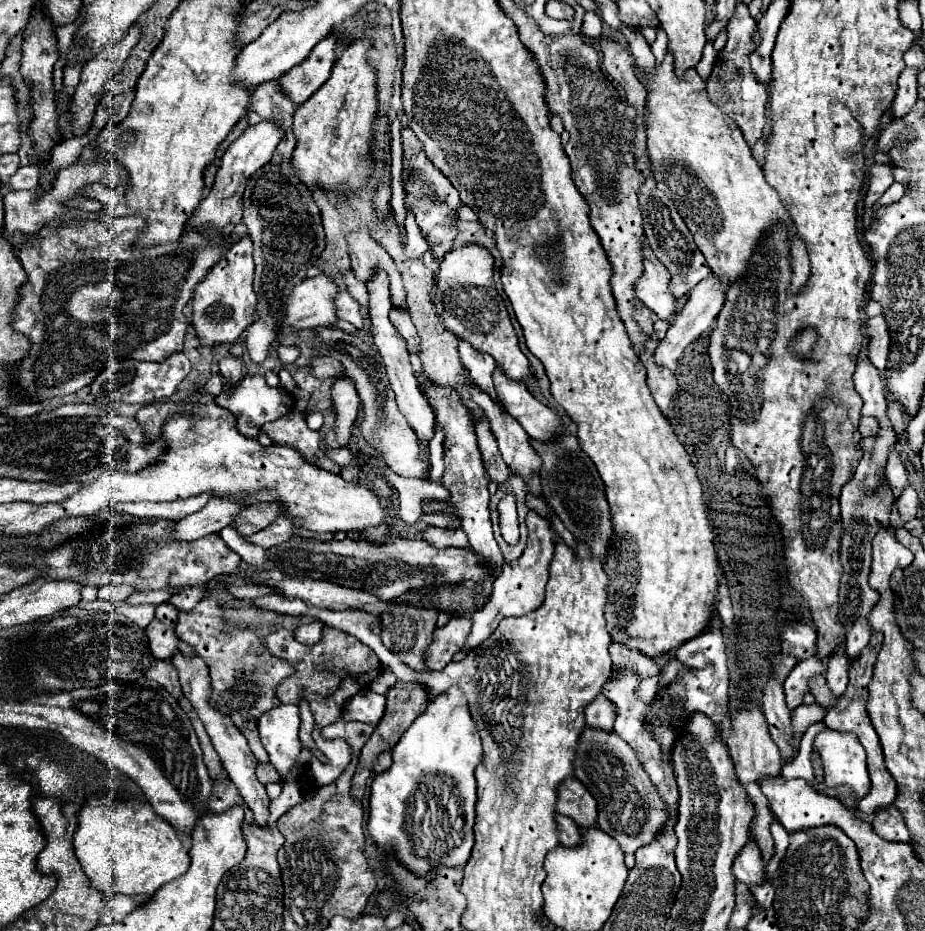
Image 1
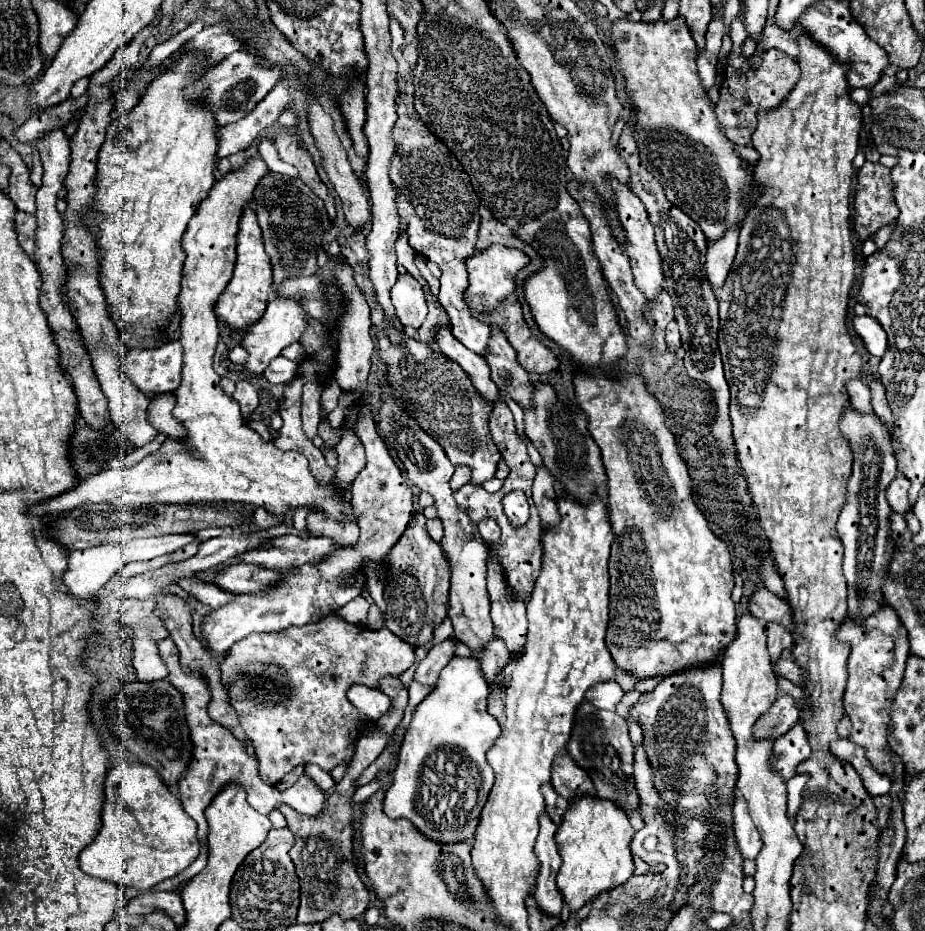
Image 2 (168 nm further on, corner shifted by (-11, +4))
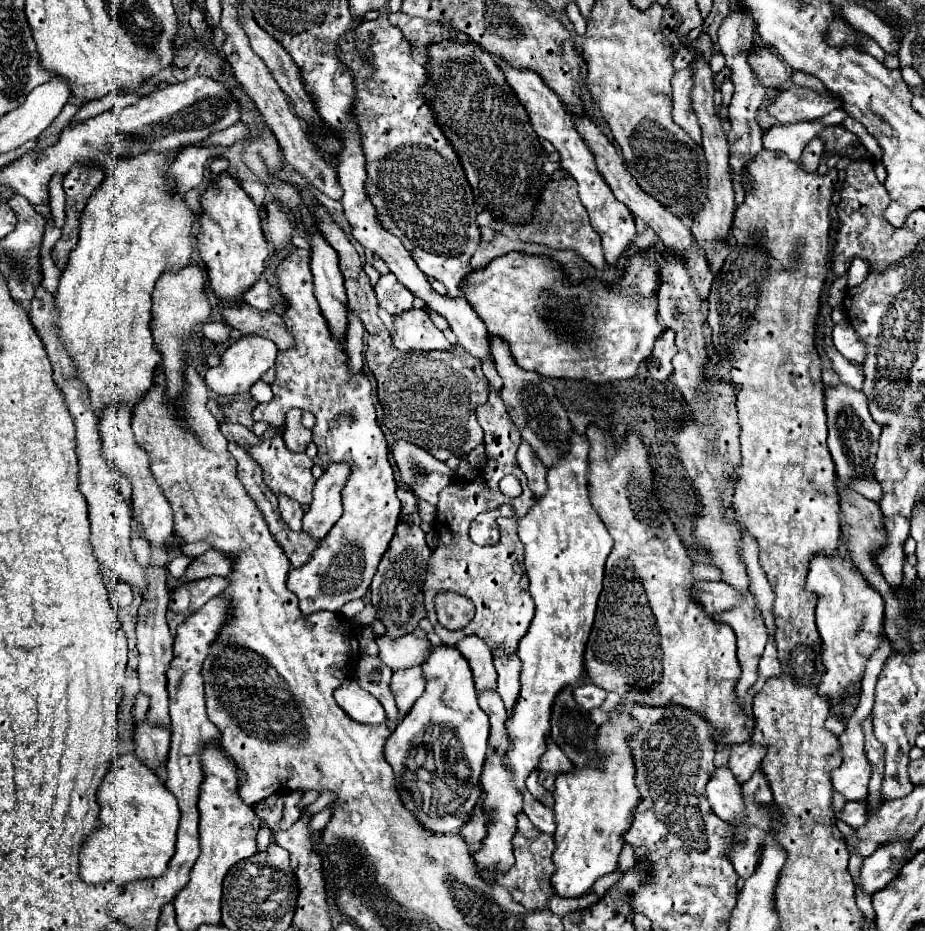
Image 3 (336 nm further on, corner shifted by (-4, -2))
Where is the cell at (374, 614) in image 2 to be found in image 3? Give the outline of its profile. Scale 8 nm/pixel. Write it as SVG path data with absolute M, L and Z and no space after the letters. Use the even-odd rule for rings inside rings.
M356 599L344 605L340 612L346 618L352 618L357 613L361 612L364 609L364 607L365 603L361 599Z

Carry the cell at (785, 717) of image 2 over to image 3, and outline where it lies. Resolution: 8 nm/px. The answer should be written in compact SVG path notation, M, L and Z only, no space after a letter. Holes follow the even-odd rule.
M752 741L744 743L734 743L732 745L732 755L730 755L730 771L738 779L738 783L744 783L752 777L752 773L760 767L768 747L764 745L754 745Z

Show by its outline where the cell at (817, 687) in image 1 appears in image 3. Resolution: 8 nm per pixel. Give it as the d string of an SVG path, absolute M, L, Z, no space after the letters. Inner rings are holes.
M772 641L766 643L766 649L764 649L764 655L760 659L760 665L758 665L758 675L764 677L764 679L772 679L776 675L780 675L780 663L778 663L778 651L774 647Z

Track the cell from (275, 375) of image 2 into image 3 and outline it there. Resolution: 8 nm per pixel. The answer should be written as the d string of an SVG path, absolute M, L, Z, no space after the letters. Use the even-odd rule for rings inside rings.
M256 381L256 383L252 385L252 389L250 389L250 395L252 395L258 403L266 403L266 401L272 399L272 389L270 389L270 385L264 383L264 381Z

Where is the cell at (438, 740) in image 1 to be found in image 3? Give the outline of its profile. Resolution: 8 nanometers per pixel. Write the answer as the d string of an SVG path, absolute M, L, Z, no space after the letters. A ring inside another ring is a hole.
M434 647L424 661L426 691L396 725L386 741L386 761L392 765L400 799L414 813L420 825L432 833L458 833L480 801L482 789L464 789L466 783L478 785L482 763L488 749L488 715L478 705L478 691L468 661L454 647ZM442 759L444 771L436 765L426 769L426 761Z

